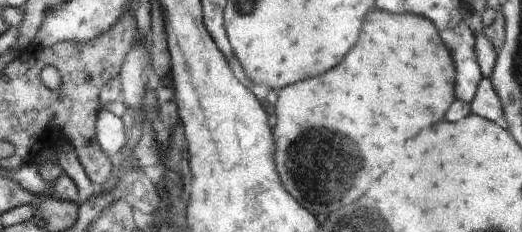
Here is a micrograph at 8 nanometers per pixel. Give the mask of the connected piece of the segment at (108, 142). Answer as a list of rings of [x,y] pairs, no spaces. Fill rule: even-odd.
[[[101,109],[98,112],[97,136],[99,147],[107,156],[112,159],[119,157],[126,143],[122,118]]]

